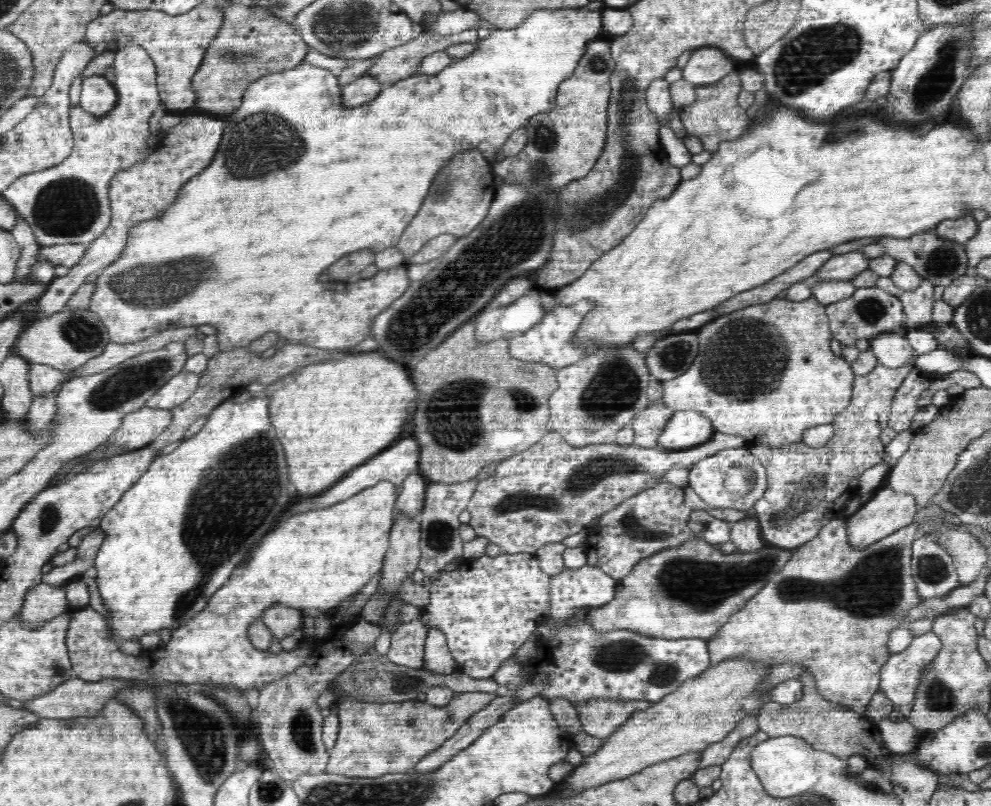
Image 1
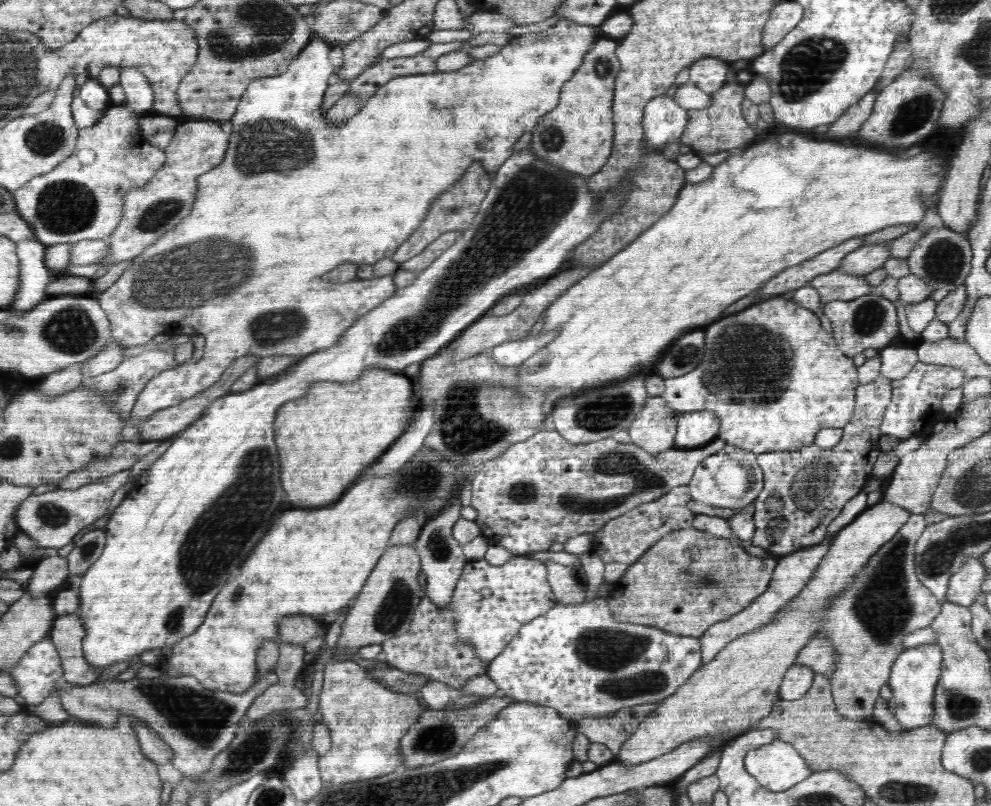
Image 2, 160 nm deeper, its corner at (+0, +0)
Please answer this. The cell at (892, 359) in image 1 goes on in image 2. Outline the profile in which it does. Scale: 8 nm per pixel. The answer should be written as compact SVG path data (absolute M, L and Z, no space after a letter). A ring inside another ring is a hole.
M901 344L888 346L878 350L881 363L882 377L894 381L902 379L910 373L910 370L919 362L914 345Z

